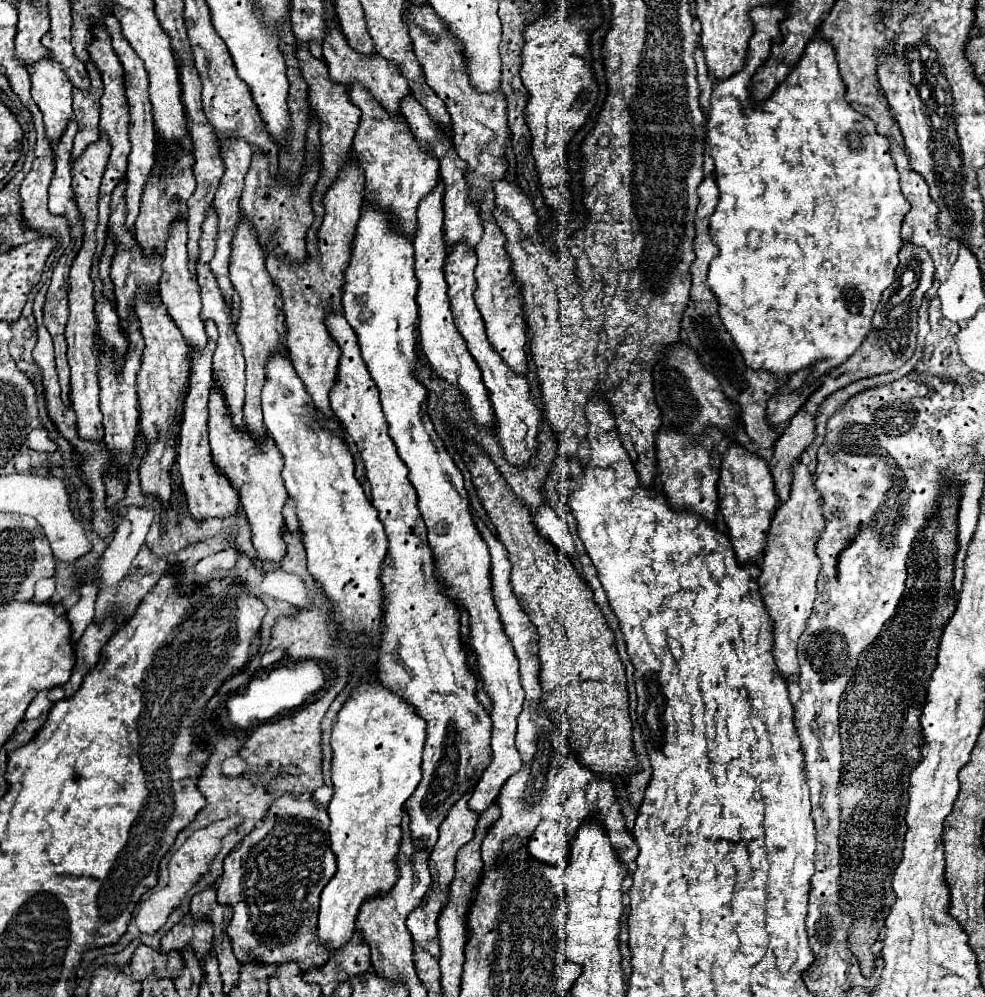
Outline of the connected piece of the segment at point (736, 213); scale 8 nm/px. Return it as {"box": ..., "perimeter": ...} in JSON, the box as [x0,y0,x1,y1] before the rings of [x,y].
{"box":[707,7,909,383],"perimeter":[[[755,7],[751,11],[751,19],[755,23],[755,35],[749,41],[749,57],[747,57],[745,69],[735,73],[727,81],[719,81],[713,87],[711,113],[707,119],[707,133],[709,133],[709,147],[711,147],[711,157],[715,161],[715,177],[717,177],[717,187],[719,187],[721,197],[719,197],[715,213],[711,215],[711,237],[719,245],[719,257],[711,261],[709,285],[719,301],[721,321],[723,321],[727,333],[731,335],[731,339],[735,341],[747,367],[751,367],[753,371],[767,371],[767,373],[775,375],[779,381],[787,381],[793,373],[797,373],[801,369],[809,369],[807,383],[813,383],[813,381],[821,379],[823,375],[841,367],[845,361],[849,361],[851,355],[863,345],[863,341],[871,333],[871,319],[877,311],[881,295],[895,279],[895,267],[899,263],[897,253],[903,247],[901,221],[903,221],[905,213],[909,211],[909,207],[899,189],[899,173],[889,155],[887,137],[879,135],[875,131],[875,125],[865,115],[853,111],[851,105],[845,101],[845,83],[837,71],[835,51],[819,35],[815,35],[809,41],[803,57],[795,63],[789,77],[775,89],[771,99],[767,99],[755,107],[751,105],[749,89],[747,89],[751,75],[757,71],[759,65],[763,65],[765,57],[769,55],[771,43],[781,39],[779,21],[783,17],[785,17],[785,11],[781,7]]]}

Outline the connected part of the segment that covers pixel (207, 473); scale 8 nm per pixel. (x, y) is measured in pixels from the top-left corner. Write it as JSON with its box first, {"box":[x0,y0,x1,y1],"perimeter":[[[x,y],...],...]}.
{"box":[177,323,239,521],"perimeter":[[[205,323],[207,331],[207,347],[195,355],[195,363],[191,365],[191,381],[189,391],[185,395],[183,403],[183,415],[181,415],[181,433],[179,433],[179,445],[177,445],[177,471],[181,477],[181,487],[187,495],[187,511],[195,521],[207,521],[211,517],[227,519],[233,517],[239,511],[239,497],[231,483],[223,479],[215,471],[215,465],[211,463],[211,449],[207,439],[207,399],[211,393],[211,365],[213,365],[213,351],[217,347],[217,327],[213,323]]]}

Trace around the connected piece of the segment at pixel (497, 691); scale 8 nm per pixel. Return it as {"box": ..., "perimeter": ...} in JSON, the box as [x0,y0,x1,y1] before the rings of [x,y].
{"box":[343,209,525,813],"perimeter":[[[361,209],[357,235],[351,245],[351,263],[345,271],[343,315],[357,333],[363,361],[379,389],[383,413],[389,423],[389,435],[399,457],[409,467],[409,481],[417,491],[417,505],[429,531],[429,545],[437,559],[437,577],[447,585],[447,595],[455,603],[465,605],[469,611],[469,649],[477,655],[477,669],[483,677],[485,691],[493,699],[493,759],[483,771],[483,777],[479,777],[471,795],[471,809],[479,813],[483,807],[487,807],[487,803],[497,799],[505,779],[521,769],[521,755],[515,747],[515,731],[525,693],[519,683],[517,657],[511,641],[503,633],[499,613],[493,605],[489,585],[489,549],[475,527],[469,509],[469,495],[463,487],[463,475],[429,417],[429,391],[415,375],[415,369],[419,367],[419,307],[415,299],[417,279],[413,263],[413,241],[403,239],[403,235],[391,235],[391,231],[387,231],[387,221],[383,215],[379,215],[379,211]]]}

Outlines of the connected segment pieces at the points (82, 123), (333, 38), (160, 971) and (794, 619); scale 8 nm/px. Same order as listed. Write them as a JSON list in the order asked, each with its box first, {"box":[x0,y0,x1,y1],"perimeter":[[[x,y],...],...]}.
[{"box":[71,65,103,163],"perimeter":[[[87,65],[91,87],[87,91],[73,89],[73,113],[75,121],[79,125],[79,131],[75,135],[75,147],[71,155],[71,163],[77,161],[77,157],[95,141],[99,141],[99,97],[103,95],[103,83],[101,73],[97,67]]]},{"box":[323,29,411,117],"perimeter":[[[335,29],[331,31],[331,35],[325,39],[323,43],[323,55],[325,55],[325,63],[329,67],[329,79],[333,83],[341,83],[341,85],[353,85],[359,83],[361,87],[365,87],[375,101],[391,115],[391,117],[401,117],[401,101],[411,95],[411,89],[407,85],[407,79],[403,79],[403,75],[399,73],[399,69],[393,63],[387,63],[383,57],[379,55],[371,55],[371,57],[363,57],[359,53],[355,53],[349,45],[345,35]]]},{"box":[129,945,183,981],"perimeter":[[[139,945],[129,963],[131,977],[135,981],[143,981],[151,973],[157,977],[171,979],[171,975],[175,975],[175,971],[179,971],[179,967],[183,967],[183,961],[177,951],[163,953],[149,945]]]},{"box":[759,465,823,685],"perimeter":[[[805,465],[793,471],[791,497],[787,503],[779,505],[775,519],[771,523],[771,547],[763,555],[759,593],[763,597],[765,609],[773,621],[773,657],[787,685],[799,683],[799,661],[797,643],[807,627],[815,601],[815,581],[819,575],[819,559],[815,555],[815,539],[823,529],[823,515],[819,509],[819,495],[815,491],[813,479]]]}]

